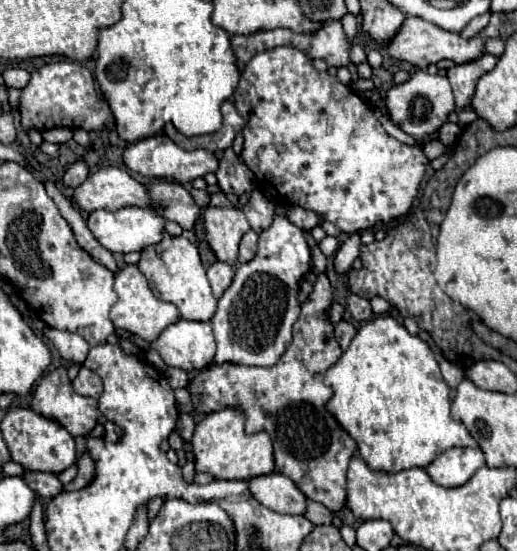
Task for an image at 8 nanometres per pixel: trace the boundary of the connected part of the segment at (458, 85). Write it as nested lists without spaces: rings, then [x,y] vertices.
[[[483,53],[481,57],[477,57],[475,61],[463,63],[463,65],[455,65],[451,69],[447,69],[447,79],[453,87],[453,95],[455,95],[455,105],[459,109],[465,109],[475,93],[477,81],[483,73],[491,71],[497,65],[497,57]]]

